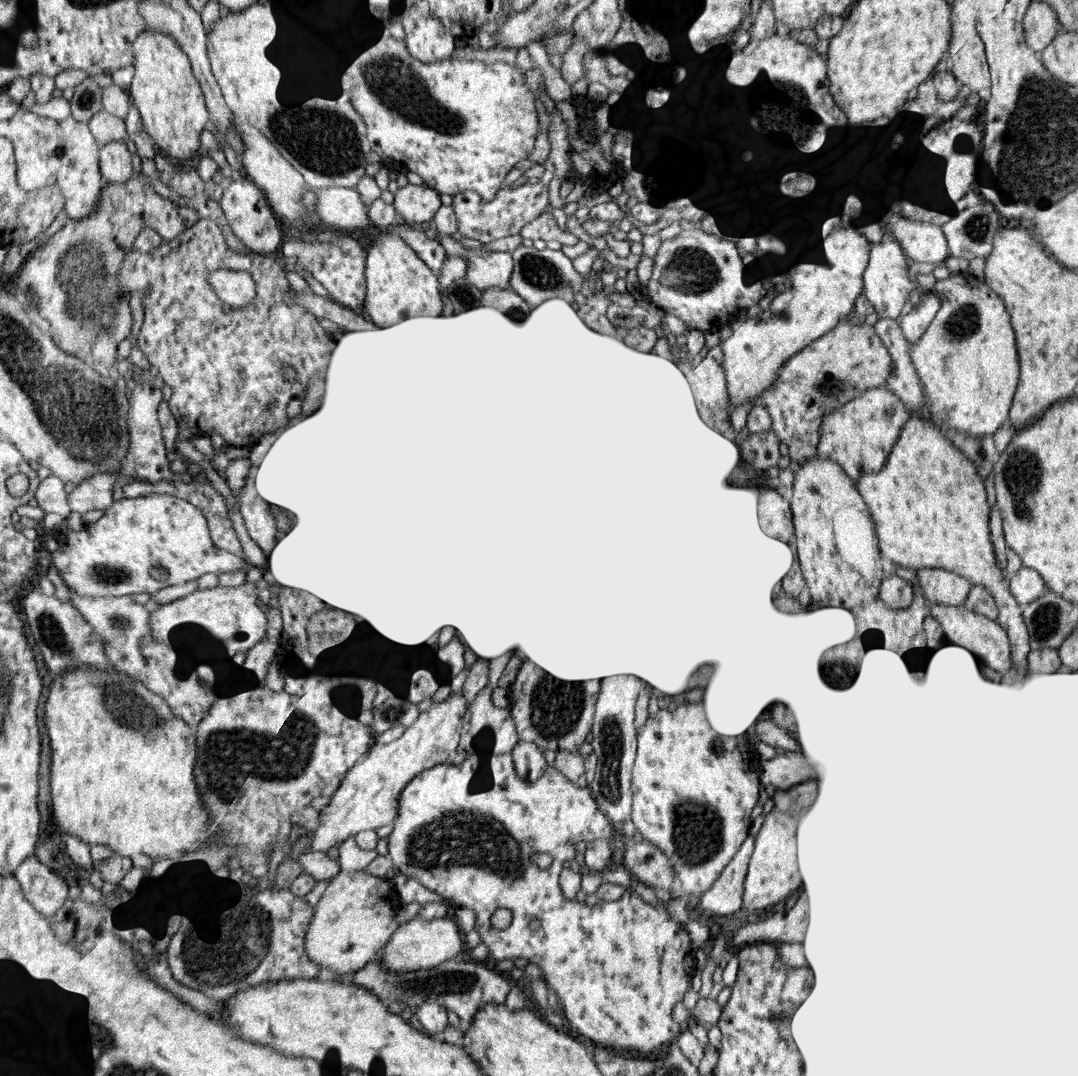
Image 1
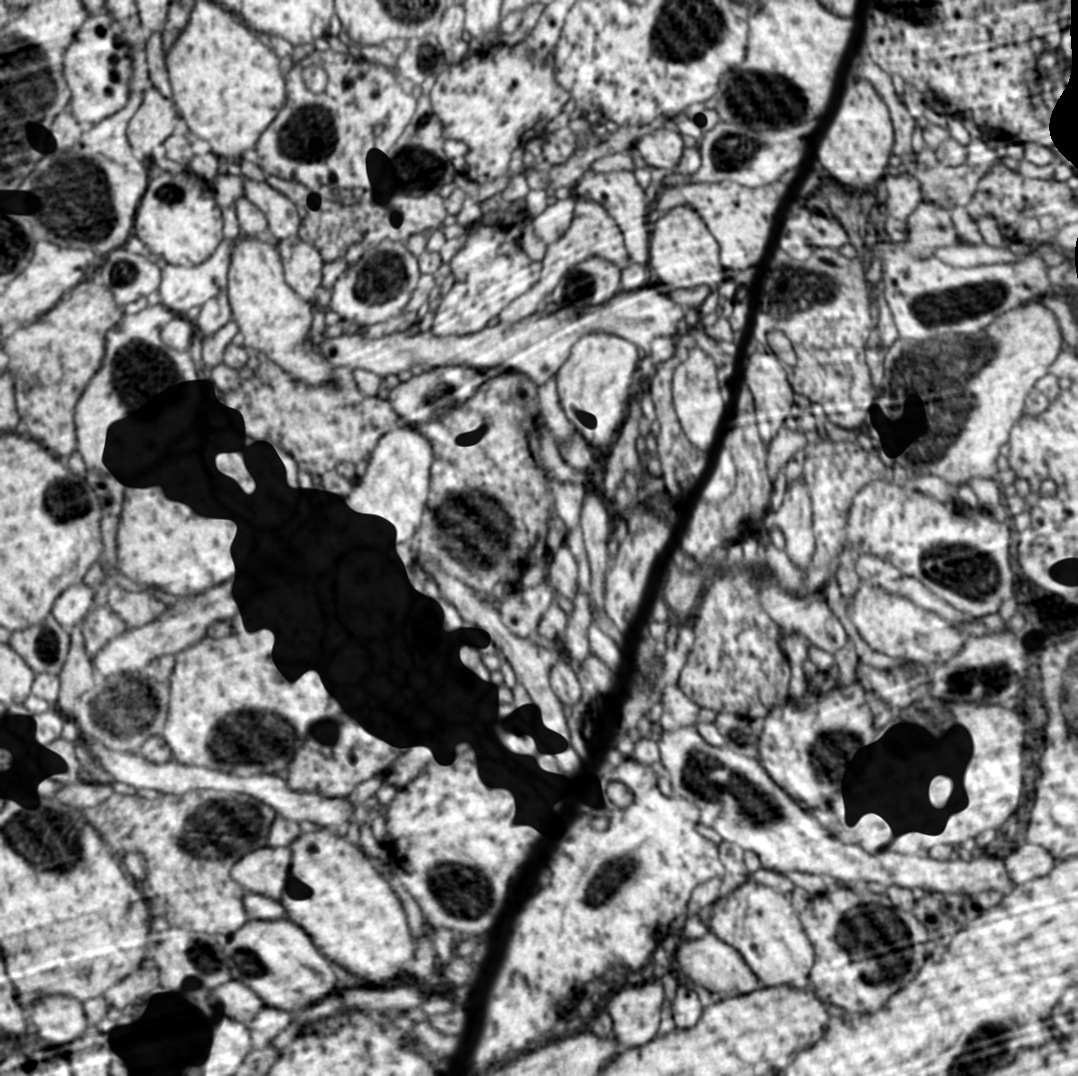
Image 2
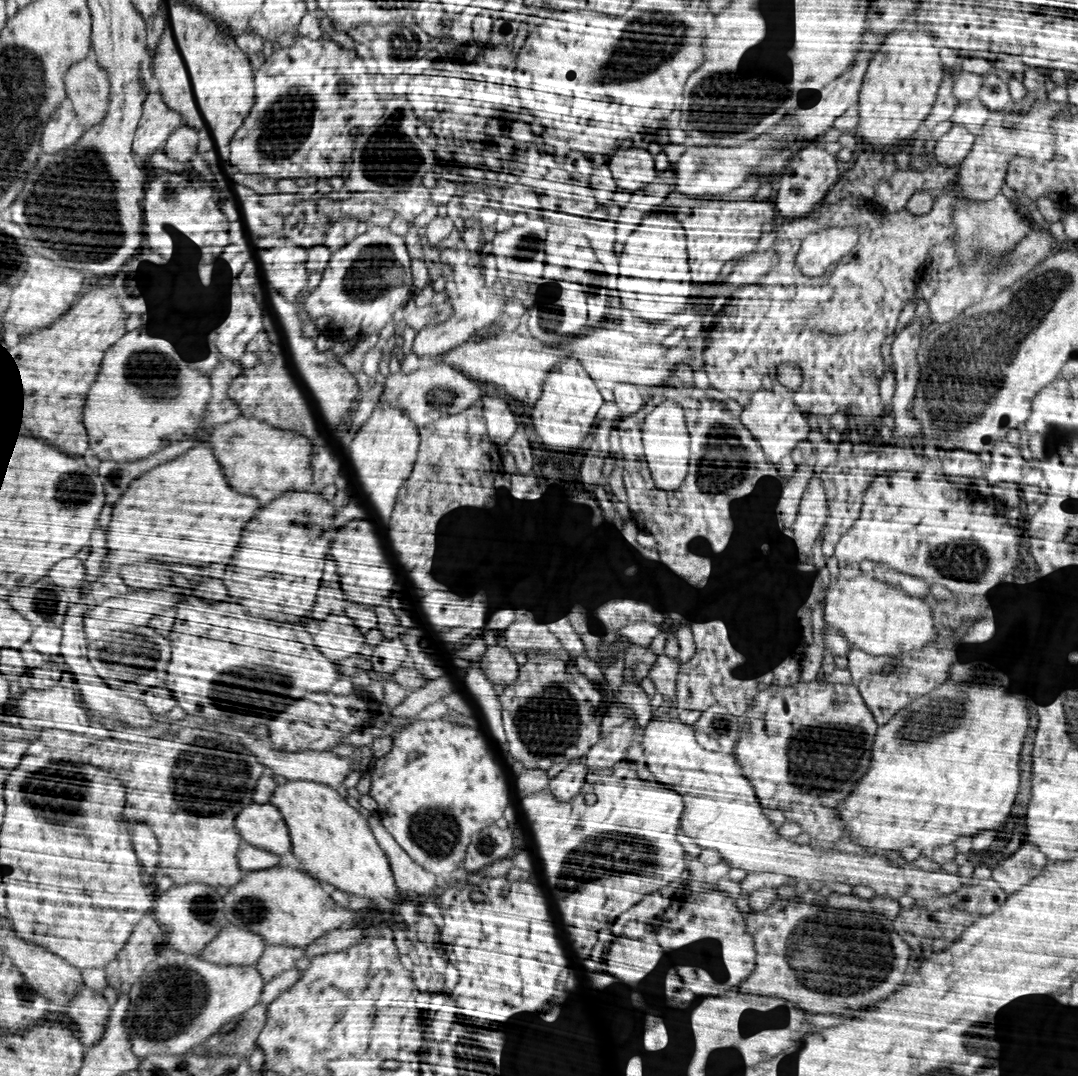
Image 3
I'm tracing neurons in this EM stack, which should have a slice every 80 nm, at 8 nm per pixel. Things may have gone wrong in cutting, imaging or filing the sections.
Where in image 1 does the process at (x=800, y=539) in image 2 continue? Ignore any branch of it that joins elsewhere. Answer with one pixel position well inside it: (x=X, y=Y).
(x=255, y=501)

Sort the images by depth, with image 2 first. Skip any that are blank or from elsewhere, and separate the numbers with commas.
2, 3, 1

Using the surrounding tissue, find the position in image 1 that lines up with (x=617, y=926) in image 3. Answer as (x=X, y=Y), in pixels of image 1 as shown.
(x=445, y=913)

